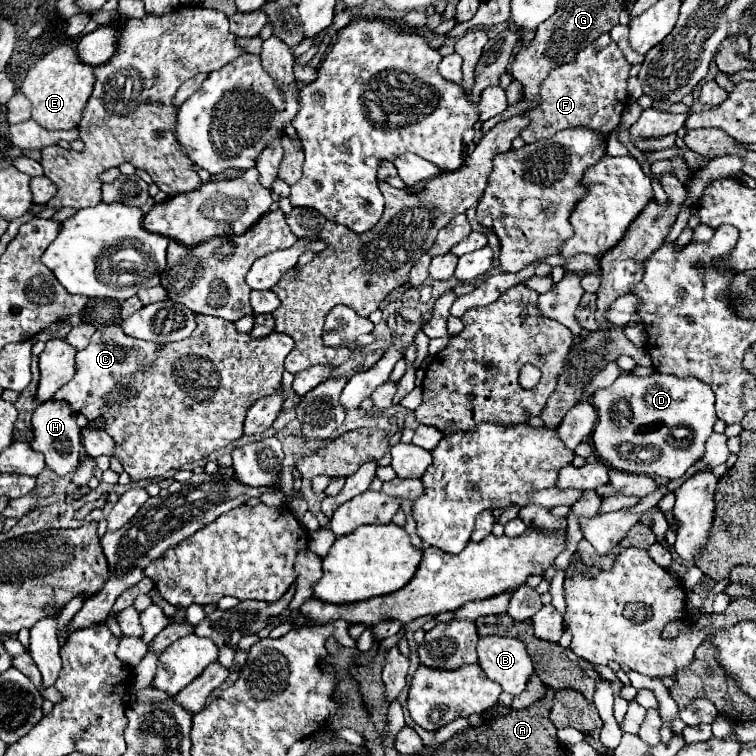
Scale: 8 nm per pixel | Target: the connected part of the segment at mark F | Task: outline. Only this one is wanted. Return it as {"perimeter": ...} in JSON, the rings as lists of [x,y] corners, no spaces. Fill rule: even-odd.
{"perimeter":[[[610,34],[600,36],[584,50],[580,50],[572,62],[550,70],[548,78],[540,84],[538,104],[524,112],[524,116],[530,118],[530,124],[520,132],[522,140],[526,144],[536,142],[542,138],[550,138],[560,130],[576,126],[586,126],[608,136],[618,126],[620,116],[628,104],[628,70],[630,64],[624,60]]]}

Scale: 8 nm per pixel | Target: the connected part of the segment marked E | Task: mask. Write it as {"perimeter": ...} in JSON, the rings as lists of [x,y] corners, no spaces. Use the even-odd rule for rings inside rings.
{"perimeter":[[[60,44],[28,70],[22,82],[22,92],[32,102],[32,118],[42,128],[70,130],[76,128],[78,122],[82,120],[84,106],[92,96],[92,86],[94,68],[90,64],[84,64],[70,44]]]}

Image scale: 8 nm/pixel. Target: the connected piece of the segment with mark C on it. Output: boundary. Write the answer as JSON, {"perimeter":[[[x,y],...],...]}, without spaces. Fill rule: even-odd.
{"perimeter":[[[118,324],[102,326],[92,336],[90,344],[76,354],[76,374],[66,386],[62,386],[54,394],[54,398],[68,402],[74,412],[84,414],[88,420],[98,420],[102,416],[102,408],[108,404],[106,402],[108,392],[122,384],[122,378],[126,378],[126,372],[150,370],[154,360],[158,358],[160,350],[162,350],[162,344],[132,338],[132,336],[124,334],[122,326],[118,326]]]}

